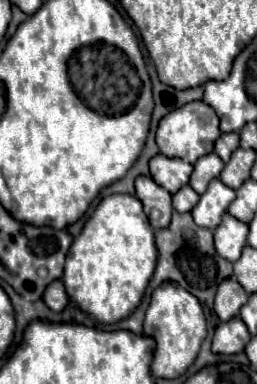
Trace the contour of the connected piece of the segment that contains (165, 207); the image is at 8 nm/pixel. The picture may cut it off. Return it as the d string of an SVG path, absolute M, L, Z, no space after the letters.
M138 177L136 197L144 205L144 211L154 229L168 227L172 215L172 195L164 191L164 187L160 187L152 177Z

